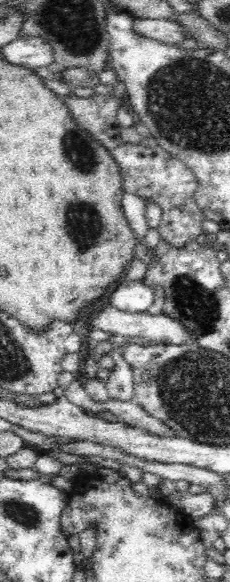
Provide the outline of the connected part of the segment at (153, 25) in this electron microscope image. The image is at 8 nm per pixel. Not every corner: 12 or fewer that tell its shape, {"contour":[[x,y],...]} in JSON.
{"contour":[[136,19],[135,31],[178,46],[185,28],[165,19]]}

